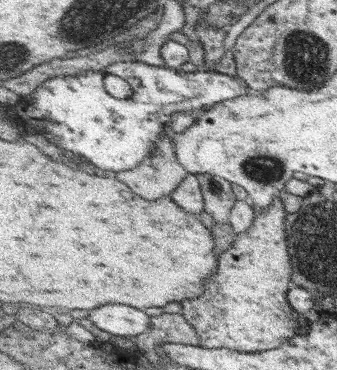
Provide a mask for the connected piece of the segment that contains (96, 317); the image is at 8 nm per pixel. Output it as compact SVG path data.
M129 305L99 307L91 311L89 319L97 328L125 338L141 335L152 327L151 316Z

